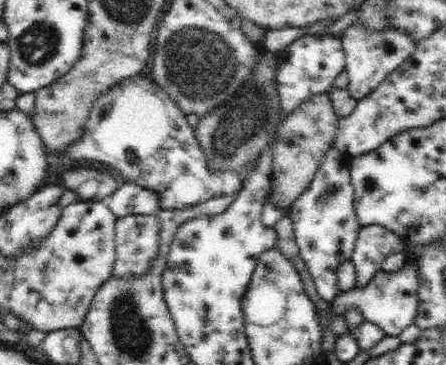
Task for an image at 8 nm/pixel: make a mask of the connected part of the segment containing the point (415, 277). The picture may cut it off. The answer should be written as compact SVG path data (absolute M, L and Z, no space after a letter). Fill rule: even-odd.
M407 262L395 272L382 269L375 273L375 277L363 287L340 291L331 302L332 312L345 315L347 308L359 308L363 317L373 324L377 324L386 335L398 336L405 327L413 324L419 311L419 264Z

